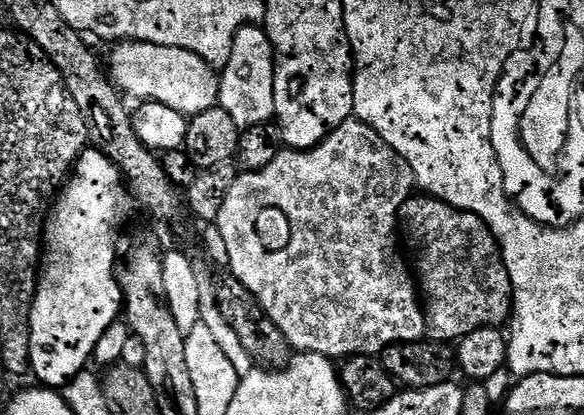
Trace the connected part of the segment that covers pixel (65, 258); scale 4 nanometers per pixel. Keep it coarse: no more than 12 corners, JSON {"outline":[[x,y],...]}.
{"outline":[[83,151],[44,229],[30,315],[61,390],[124,312],[114,239],[132,196]]}

